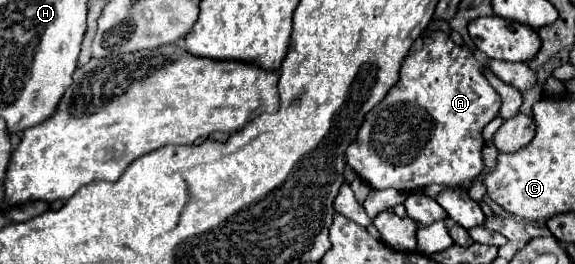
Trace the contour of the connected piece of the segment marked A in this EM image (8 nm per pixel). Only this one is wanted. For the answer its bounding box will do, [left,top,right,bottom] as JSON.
[346,31,500,193]

